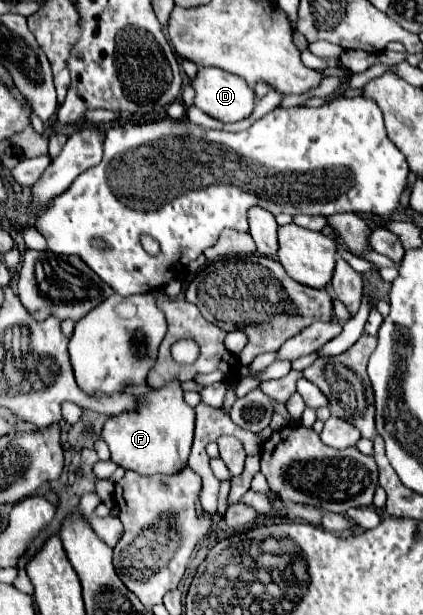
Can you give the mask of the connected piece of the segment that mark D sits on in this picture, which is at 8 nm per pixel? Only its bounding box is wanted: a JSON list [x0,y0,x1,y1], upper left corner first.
[191,67,255,123]

